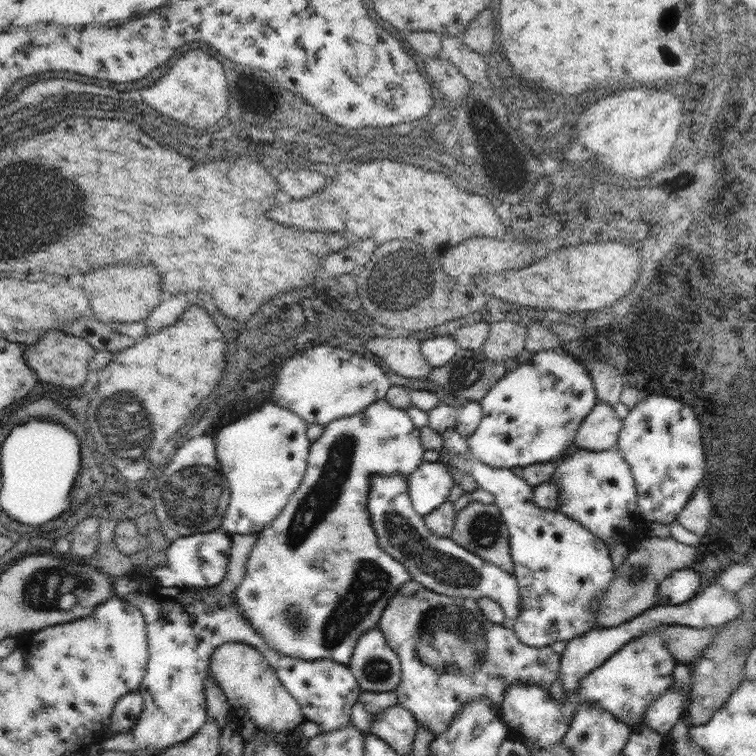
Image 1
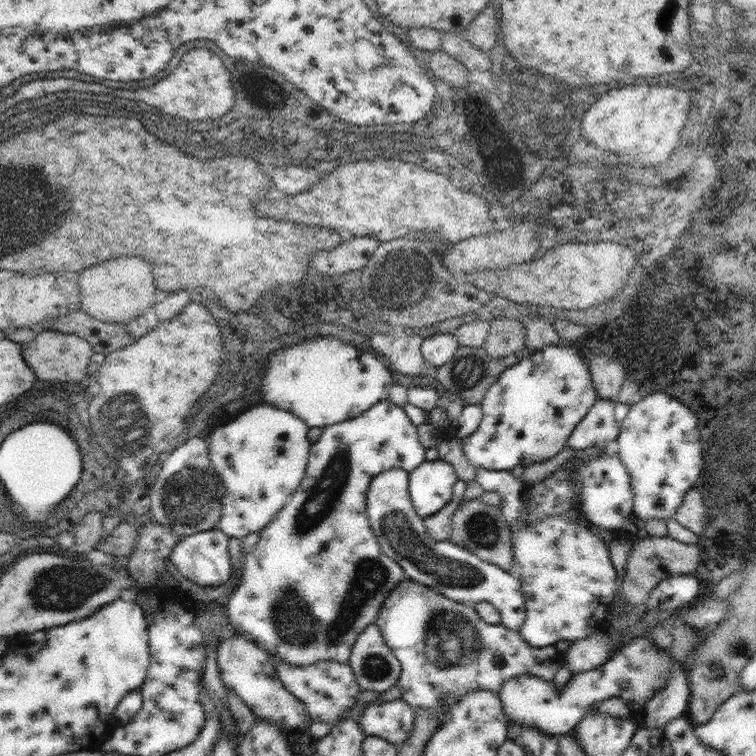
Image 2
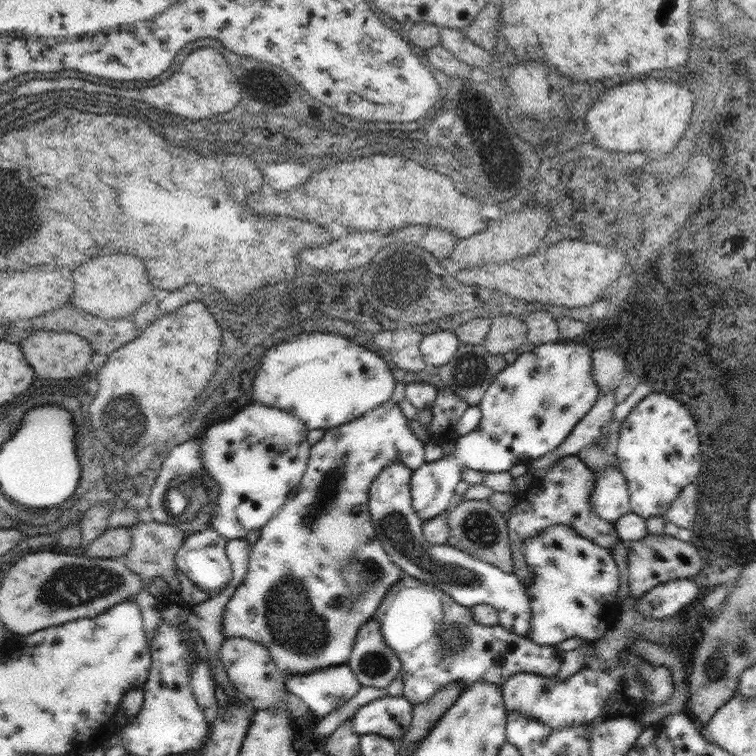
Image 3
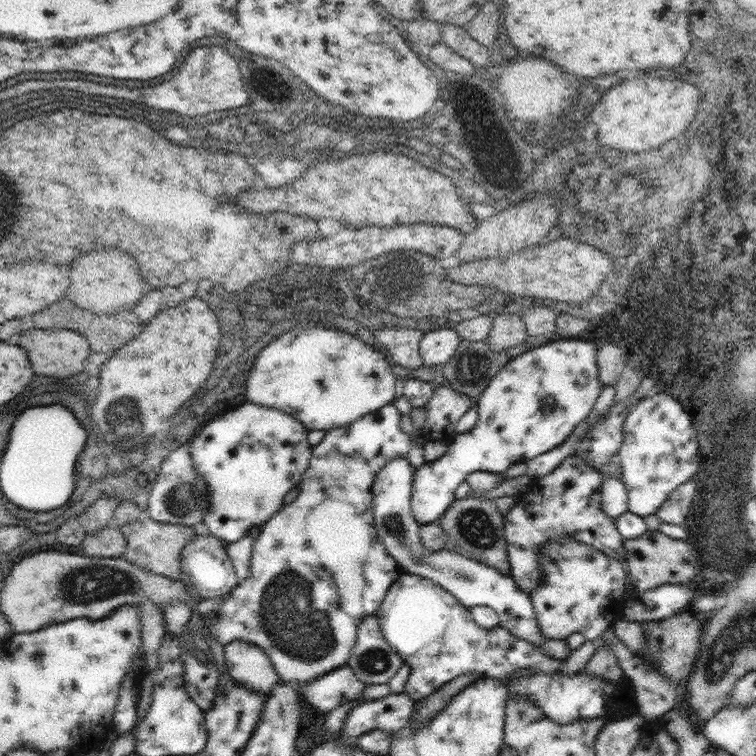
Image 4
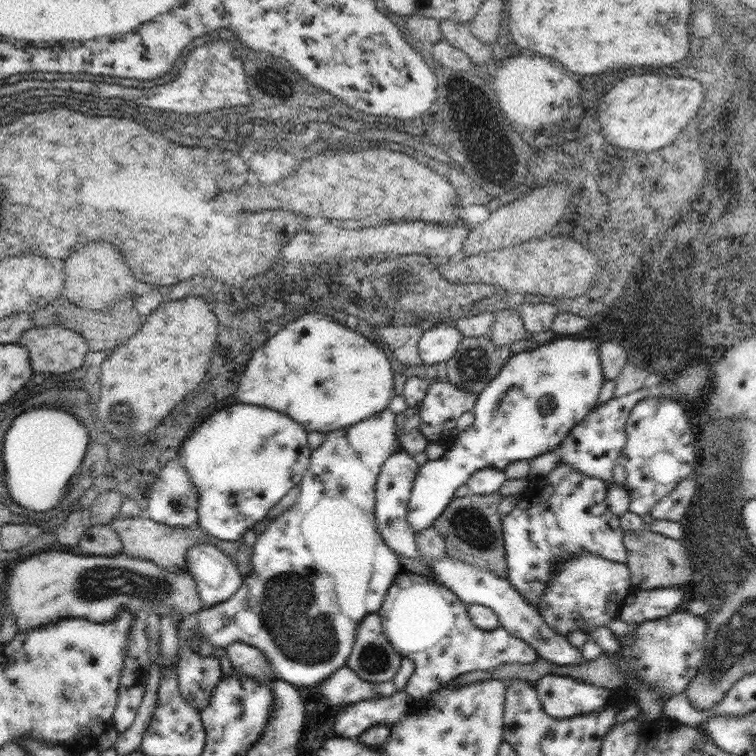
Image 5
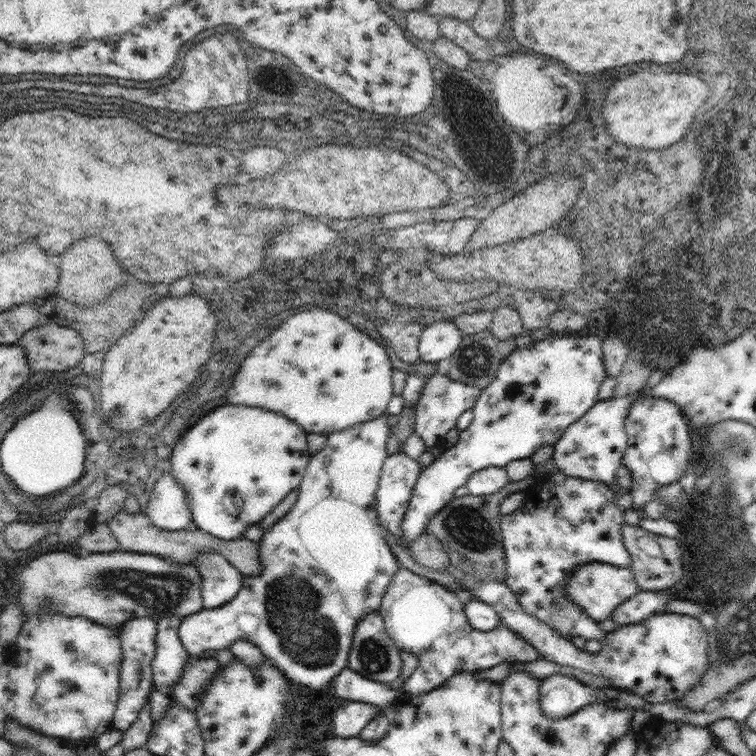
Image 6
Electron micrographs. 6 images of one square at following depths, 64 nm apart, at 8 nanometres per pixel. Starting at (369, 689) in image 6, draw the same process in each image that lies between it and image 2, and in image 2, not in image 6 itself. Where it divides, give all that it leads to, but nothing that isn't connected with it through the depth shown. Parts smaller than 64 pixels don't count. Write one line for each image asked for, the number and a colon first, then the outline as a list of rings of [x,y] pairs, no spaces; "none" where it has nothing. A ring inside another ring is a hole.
2: [[[273,660],[273,664],[275,664],[275,674],[281,680],[283,688],[307,708],[307,714],[313,720],[313,724],[315,722],[331,724],[331,726],[339,724],[355,706],[357,694],[361,692],[347,664],[339,664],[331,660],[321,660],[305,668],[289,666],[289,662],[277,662],[277,660]]]
3: [[[347,664],[313,670],[305,676],[289,674],[285,676],[283,684],[285,692],[291,694],[293,700],[305,704],[317,716],[317,720],[323,720],[333,710],[341,708],[361,690]]]
4: [[[341,666],[329,672],[327,676],[321,676],[317,680],[311,680],[309,684],[299,684],[293,688],[303,704],[311,704],[319,712],[329,714],[337,706],[359,700],[365,690],[365,684],[361,684],[361,680],[357,680],[347,666]]]
5: [[[347,666],[339,668],[337,672],[333,672],[333,676],[329,676],[329,680],[323,680],[323,684],[317,686],[317,690],[321,690],[319,698],[323,696],[327,704],[333,704],[337,710],[343,706],[351,706],[357,702],[365,702],[365,700],[377,700],[375,696],[375,684],[369,684],[361,678],[357,678],[355,672],[351,672]]]

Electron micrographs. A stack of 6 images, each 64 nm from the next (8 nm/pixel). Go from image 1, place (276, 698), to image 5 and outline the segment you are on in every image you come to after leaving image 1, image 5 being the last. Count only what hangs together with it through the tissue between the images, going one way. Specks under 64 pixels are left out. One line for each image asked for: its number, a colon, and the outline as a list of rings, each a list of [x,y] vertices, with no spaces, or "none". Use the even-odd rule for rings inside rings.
2: [[[233,636],[221,640],[217,646],[215,664],[225,690],[231,690],[257,716],[257,720],[273,722],[273,728],[287,732],[299,728],[305,720],[309,720],[307,708],[301,702],[297,702],[297,698],[293,698],[277,678],[273,656],[269,656],[269,652],[263,646],[249,640],[247,636]]]
3: [[[223,638],[223,644],[219,648],[219,660],[225,668],[229,684],[237,690],[239,698],[249,700],[249,706],[253,706],[255,712],[283,708],[289,712],[289,716],[291,716],[289,720],[295,724],[309,710],[305,704],[293,700],[291,694],[285,692],[285,684],[283,684],[285,676],[281,676],[281,672],[273,666],[271,656],[263,644],[257,644],[247,638],[227,638],[227,640]]]
4: [[[233,640],[225,644],[223,654],[225,670],[231,676],[233,684],[245,686],[263,698],[271,696],[273,686],[279,682],[279,678],[259,646],[247,640]]]
5: [[[233,642],[229,648],[225,648],[225,656],[231,662],[233,672],[253,678],[259,684],[273,684],[273,676],[269,672],[269,662],[265,660],[263,652],[251,644]]]

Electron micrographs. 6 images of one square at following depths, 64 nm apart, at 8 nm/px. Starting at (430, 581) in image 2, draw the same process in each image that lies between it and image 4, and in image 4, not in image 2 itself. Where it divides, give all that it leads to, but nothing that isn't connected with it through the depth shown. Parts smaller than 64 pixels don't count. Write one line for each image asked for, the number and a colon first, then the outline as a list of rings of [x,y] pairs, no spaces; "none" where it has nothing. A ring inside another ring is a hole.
3: [[[395,462],[379,472],[369,488],[367,508],[375,536],[381,542],[383,550],[403,570],[405,576],[431,582],[465,608],[471,608],[475,604],[493,606],[499,614],[499,626],[525,636],[531,630],[531,604],[527,588],[515,574],[507,574],[493,564],[465,554],[463,550],[457,550],[449,544],[427,542],[423,536],[423,522],[411,506],[411,474],[411,468],[407,468],[403,462]]]
4: [[[393,458],[389,464],[385,464],[379,470],[379,474],[373,480],[373,488],[371,488],[373,524],[377,530],[377,536],[381,538],[385,550],[397,560],[401,572],[429,578],[431,582],[439,584],[449,594],[453,594],[467,610],[471,606],[493,608],[499,618],[499,628],[505,628],[513,636],[523,638],[535,646],[541,646],[547,658],[553,658],[563,664],[567,660],[567,656],[571,654],[571,648],[567,646],[565,640],[547,640],[543,636],[543,632],[539,630],[539,624],[537,624],[531,596],[525,594],[523,590],[519,590],[511,576],[503,576],[499,570],[495,570],[487,564],[469,560],[469,558],[465,558],[453,550],[447,550],[447,548],[435,550],[435,552],[425,550],[425,546],[421,544],[421,538],[419,538],[419,526],[415,524],[413,514],[411,514],[413,472],[415,472],[415,468],[409,464],[407,458]]]

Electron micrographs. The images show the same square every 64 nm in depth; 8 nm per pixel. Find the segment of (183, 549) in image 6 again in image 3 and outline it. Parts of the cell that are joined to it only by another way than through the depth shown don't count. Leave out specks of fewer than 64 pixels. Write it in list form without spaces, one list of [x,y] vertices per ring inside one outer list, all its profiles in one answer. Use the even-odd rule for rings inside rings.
[[[155,520],[143,524],[143,522],[137,522],[135,526],[129,528],[131,532],[131,546],[129,546],[129,552],[123,556],[123,564],[139,574],[145,584],[149,584],[149,580],[165,580],[169,588],[173,588],[173,592],[179,590],[179,582],[177,582],[177,576],[175,576],[175,570],[177,570],[177,564],[175,564],[175,556],[177,556],[177,550],[181,548],[181,544],[185,542],[187,534],[183,534],[183,530],[175,528],[175,526],[167,526],[167,524],[159,524]]]

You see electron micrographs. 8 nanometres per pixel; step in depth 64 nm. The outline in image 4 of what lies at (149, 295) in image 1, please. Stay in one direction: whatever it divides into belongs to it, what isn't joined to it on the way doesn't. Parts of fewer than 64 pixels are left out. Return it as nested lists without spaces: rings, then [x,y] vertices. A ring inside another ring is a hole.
[[[101,248],[101,250],[85,252],[71,262],[69,290],[65,298],[69,306],[89,310],[95,316],[111,316],[115,314],[115,310],[135,308],[137,300],[147,292],[147,290],[141,290],[139,284],[143,284],[143,278],[139,276],[135,262],[129,260],[129,254],[117,248]]]

